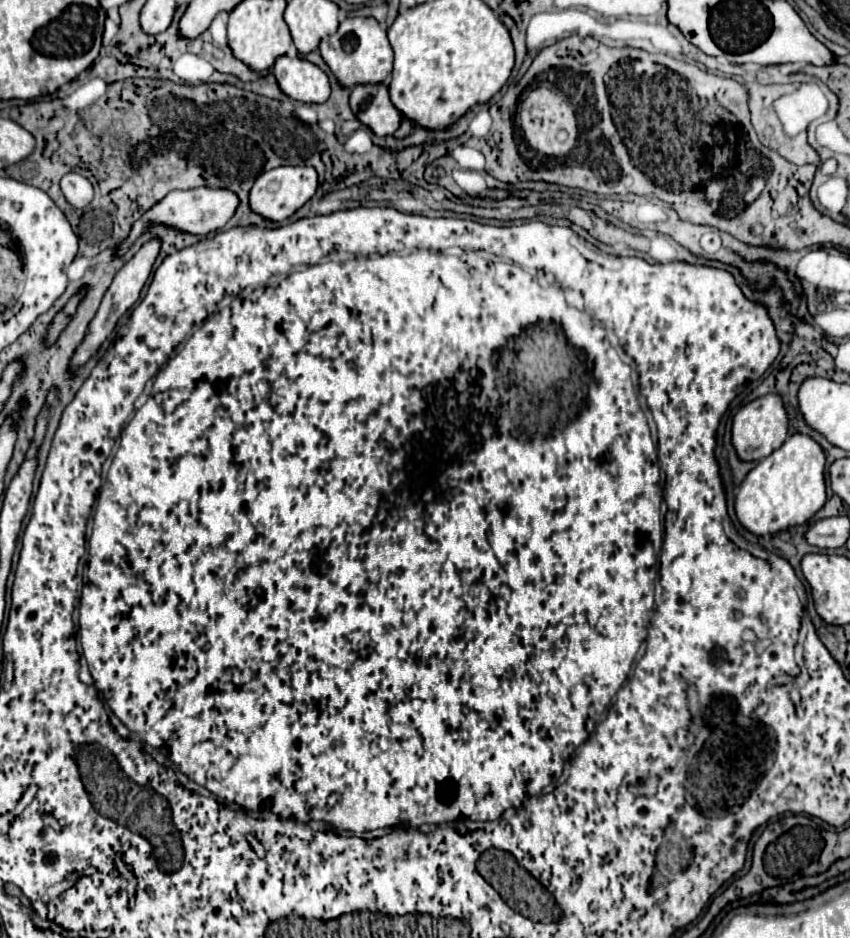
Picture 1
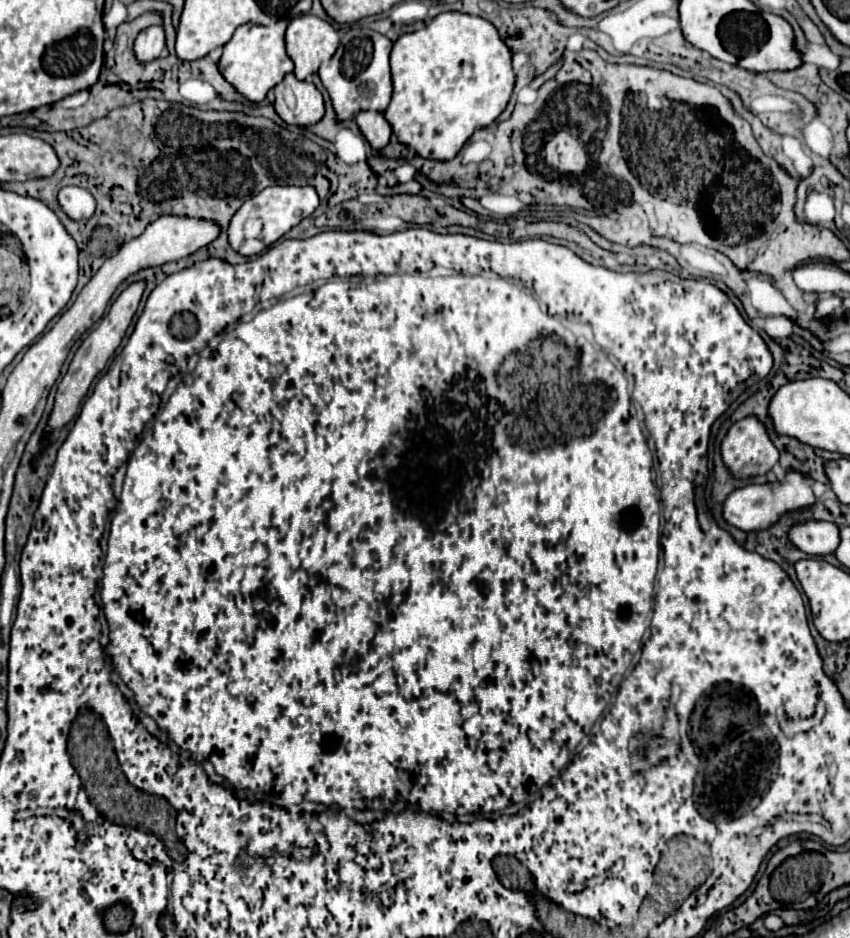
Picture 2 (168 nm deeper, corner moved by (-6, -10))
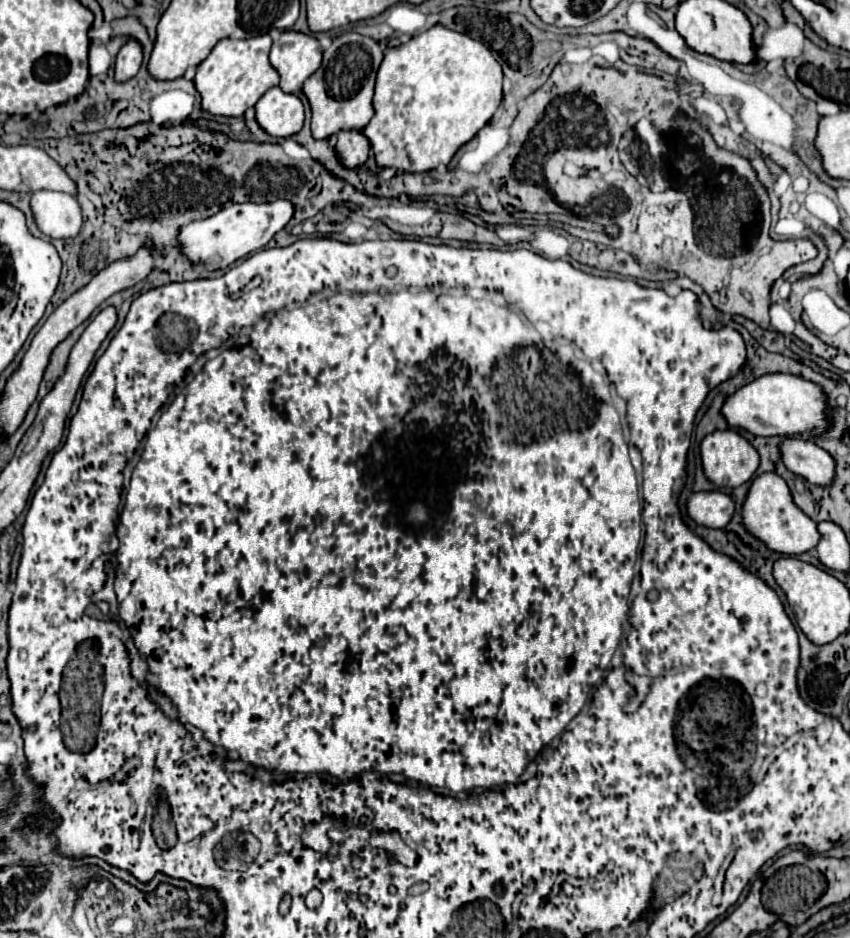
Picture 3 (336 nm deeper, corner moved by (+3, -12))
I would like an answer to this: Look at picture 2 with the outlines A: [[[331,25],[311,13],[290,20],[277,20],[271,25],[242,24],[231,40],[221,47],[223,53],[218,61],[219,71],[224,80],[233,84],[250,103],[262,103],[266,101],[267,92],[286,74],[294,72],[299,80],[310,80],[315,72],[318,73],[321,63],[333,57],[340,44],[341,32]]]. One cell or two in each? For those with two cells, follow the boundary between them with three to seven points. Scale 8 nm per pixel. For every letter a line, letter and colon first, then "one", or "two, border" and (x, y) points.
A: two, border (289, 20), (285, 28), (284, 44), (286, 53), (293, 62), (294, 71)

